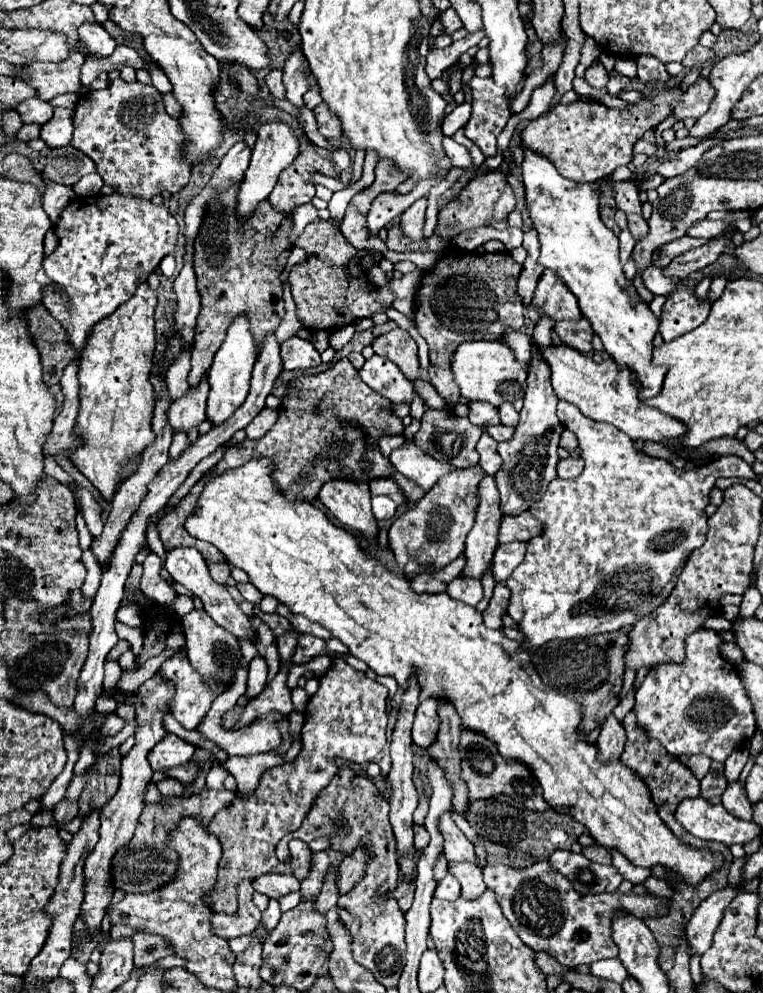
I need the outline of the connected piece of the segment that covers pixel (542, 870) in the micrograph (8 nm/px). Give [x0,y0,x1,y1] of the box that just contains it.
[484,860,666,968]

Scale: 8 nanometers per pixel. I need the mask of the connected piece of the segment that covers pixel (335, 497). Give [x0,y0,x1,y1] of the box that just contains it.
[318,480,378,542]

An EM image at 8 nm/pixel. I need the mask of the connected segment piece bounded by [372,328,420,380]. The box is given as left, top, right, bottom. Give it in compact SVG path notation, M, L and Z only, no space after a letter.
M396 328L388 334L382 334L382 336L374 338L372 348L374 348L376 354L380 354L380 356L392 360L394 364L398 364L398 368L404 372L404 376L408 380L420 378L420 374L418 374L418 370L420 370L418 346L406 330Z

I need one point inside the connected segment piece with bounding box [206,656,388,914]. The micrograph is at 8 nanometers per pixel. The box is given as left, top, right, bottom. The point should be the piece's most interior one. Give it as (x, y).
(346, 718)

